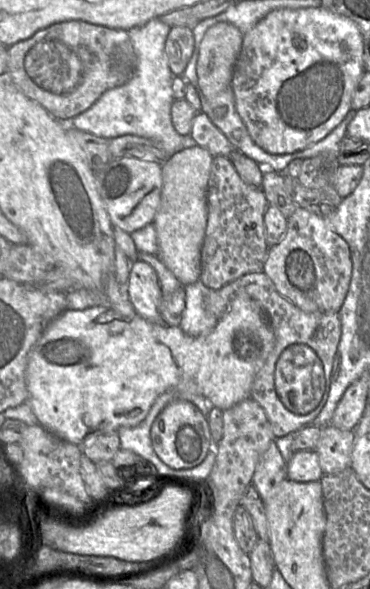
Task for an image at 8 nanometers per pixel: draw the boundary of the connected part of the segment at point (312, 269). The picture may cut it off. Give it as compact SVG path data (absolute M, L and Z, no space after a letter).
M297 207L287 219L287 229L282 240L269 248L263 272L274 283L279 294L302 311L339 313L351 281L351 253L346 241L328 226L325 219L311 209Z

